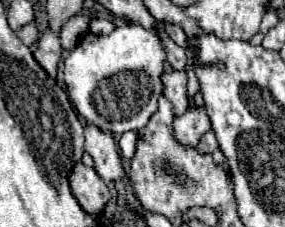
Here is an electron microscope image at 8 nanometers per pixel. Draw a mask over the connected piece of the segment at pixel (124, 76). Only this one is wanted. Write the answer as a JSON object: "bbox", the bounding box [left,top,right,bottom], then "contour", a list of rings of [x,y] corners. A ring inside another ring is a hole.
{"bbox":[64,24,166,134],"contour":[[[126,24],[118,26],[108,36],[86,34],[74,48],[74,52],[70,52],[68,58],[64,60],[64,82],[72,98],[72,104],[76,106],[80,116],[84,116],[90,124],[98,126],[104,132],[124,134],[128,130],[144,128],[150,116],[158,110],[158,98],[164,92],[162,84],[164,62],[166,62],[166,52],[162,48],[158,28],[146,30],[140,24]]]}

